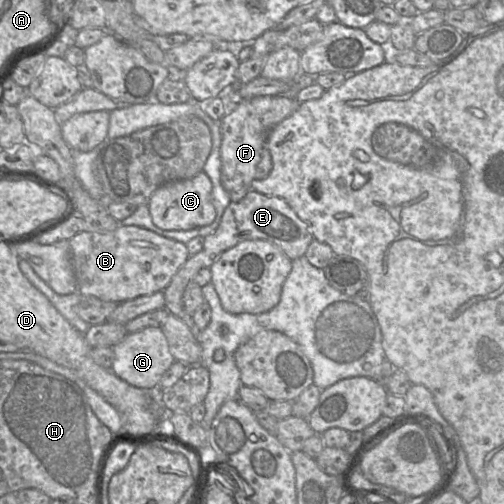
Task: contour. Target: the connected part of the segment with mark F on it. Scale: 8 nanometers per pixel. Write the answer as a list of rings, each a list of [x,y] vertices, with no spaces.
[[[266,95],[250,99],[233,98],[225,103],[225,116],[219,121],[221,130],[221,184],[231,202],[242,199],[251,189],[254,180],[268,176],[272,159],[267,139],[273,128],[291,115],[300,105],[296,98]]]

